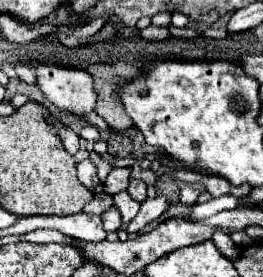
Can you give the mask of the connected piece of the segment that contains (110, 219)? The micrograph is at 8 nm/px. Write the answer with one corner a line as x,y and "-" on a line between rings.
110,208
108,212
102,214
102,222
106,232
116,232
120,228
120,212
116,208

